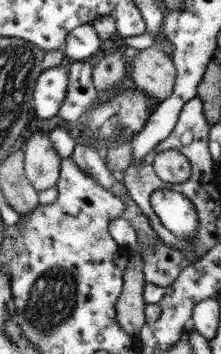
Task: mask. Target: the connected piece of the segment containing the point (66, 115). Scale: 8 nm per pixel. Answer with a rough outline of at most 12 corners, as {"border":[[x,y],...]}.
{"border":[[66,65],[70,82],[58,118],[88,115],[98,92],[93,65]]}

